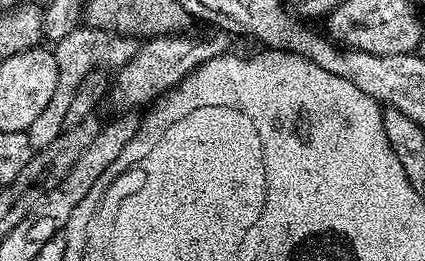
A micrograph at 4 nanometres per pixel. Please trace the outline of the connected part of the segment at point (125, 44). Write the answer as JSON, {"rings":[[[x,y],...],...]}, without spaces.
{"rings":[[[81,26],[66,34],[66,38],[55,41],[54,51],[58,62],[58,86],[54,86],[54,95],[43,108],[42,114],[38,114],[38,118],[34,118],[34,122],[30,122],[28,127],[30,146],[34,150],[50,146],[50,142],[54,142],[54,138],[58,138],[58,134],[64,131],[66,110],[70,110],[74,94],[78,94],[85,78],[99,69],[96,68],[99,64],[108,63],[112,70],[119,70],[130,62],[134,51],[134,40],[131,36],[118,36],[114,32],[101,32],[98,28]]]}

